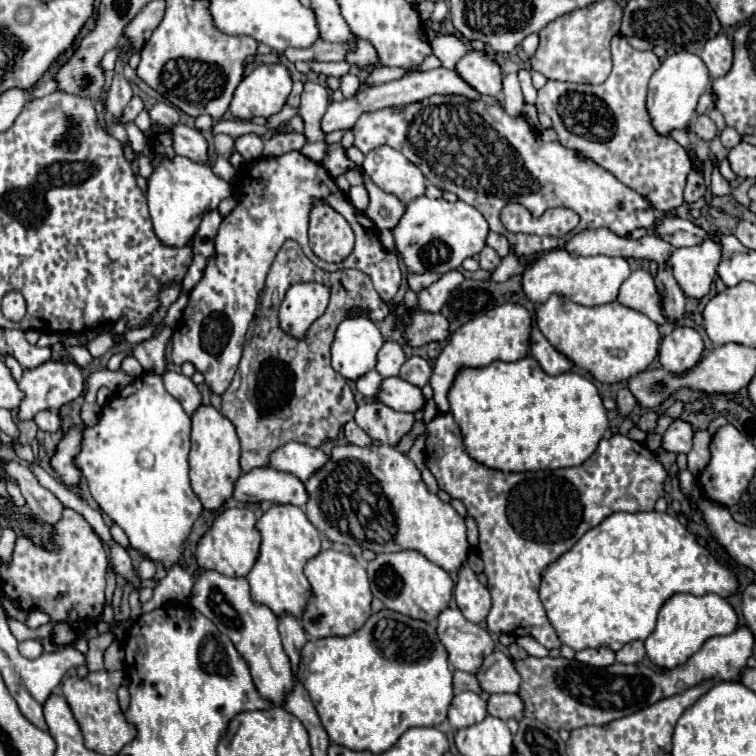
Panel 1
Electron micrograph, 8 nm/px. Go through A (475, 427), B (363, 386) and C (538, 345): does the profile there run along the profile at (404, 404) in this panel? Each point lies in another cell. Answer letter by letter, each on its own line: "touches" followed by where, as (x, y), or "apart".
A: apart
B: touches (379, 390)
C: apart

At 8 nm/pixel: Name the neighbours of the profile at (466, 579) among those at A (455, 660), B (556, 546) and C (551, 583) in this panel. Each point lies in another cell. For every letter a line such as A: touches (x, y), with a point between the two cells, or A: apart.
A: touches (465, 616)
B: touches (491, 603)
C: apart

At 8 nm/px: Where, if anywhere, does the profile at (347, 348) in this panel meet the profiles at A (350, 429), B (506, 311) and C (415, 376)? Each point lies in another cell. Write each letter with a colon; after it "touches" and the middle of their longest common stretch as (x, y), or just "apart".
A: apart
B: apart
C: apart

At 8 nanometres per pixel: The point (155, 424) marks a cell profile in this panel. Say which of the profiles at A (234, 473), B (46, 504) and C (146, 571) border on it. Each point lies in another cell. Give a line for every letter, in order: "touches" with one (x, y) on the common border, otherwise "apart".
A: touches (189, 467)
B: apart
C: touches (151, 560)

